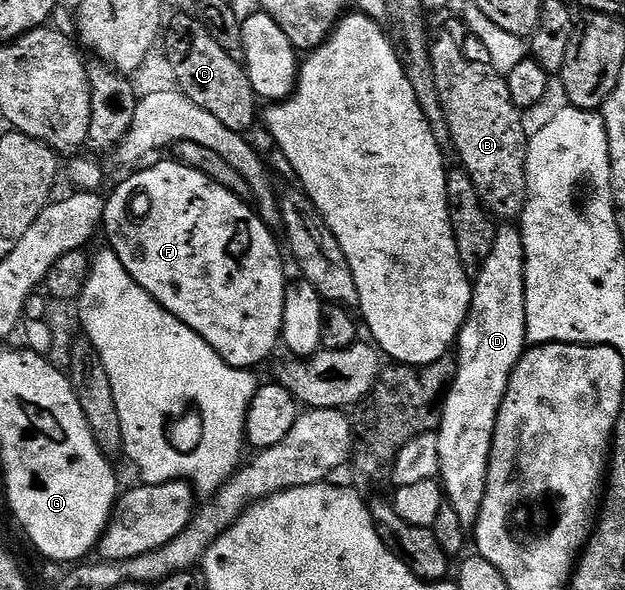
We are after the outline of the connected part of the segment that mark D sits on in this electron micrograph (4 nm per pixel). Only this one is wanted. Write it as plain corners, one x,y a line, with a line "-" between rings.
517,225
497,227
492,252
473,279
474,295
462,331
458,333
458,371
446,403
437,435
440,444
438,473
445,501
456,508
460,524
473,528
486,499
486,477
494,429
514,366
527,349
526,341
526,257
522,232

